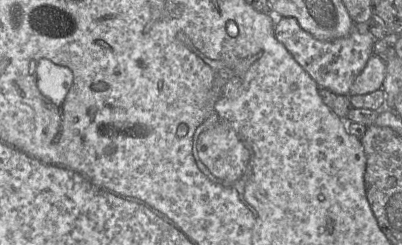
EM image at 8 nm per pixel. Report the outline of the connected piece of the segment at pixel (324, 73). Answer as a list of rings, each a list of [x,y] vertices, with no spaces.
[[[276,17],[275,38],[282,43],[297,63],[309,74],[319,88],[339,95],[351,96],[353,82],[373,55],[375,38],[363,28],[354,28],[347,36],[332,41],[321,41],[301,28],[292,17]]]

